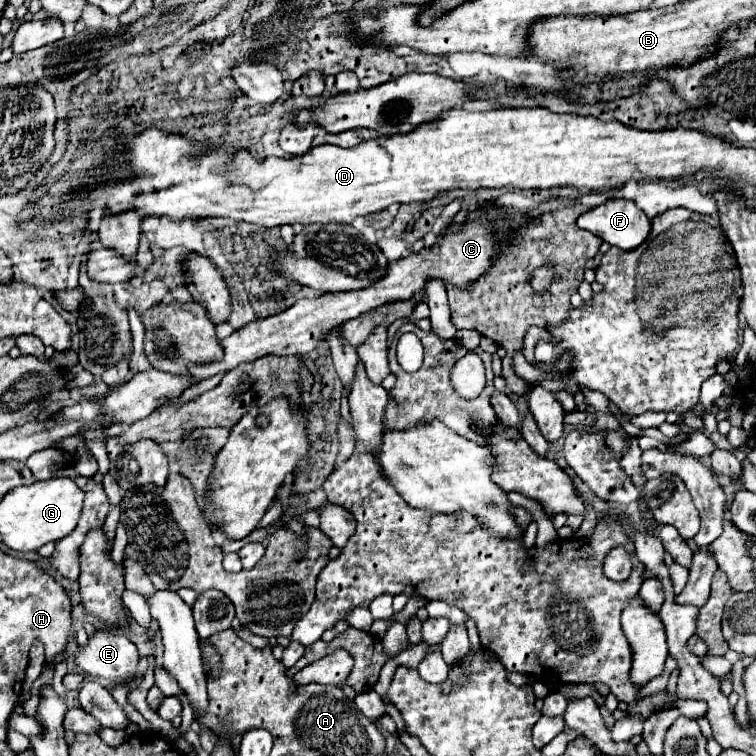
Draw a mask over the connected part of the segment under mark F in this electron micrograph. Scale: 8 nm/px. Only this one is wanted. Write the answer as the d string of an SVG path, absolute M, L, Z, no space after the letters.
M608 199L606 203L582 213L578 227L600 235L606 243L630 251L638 247L650 233L650 219L634 201Z

